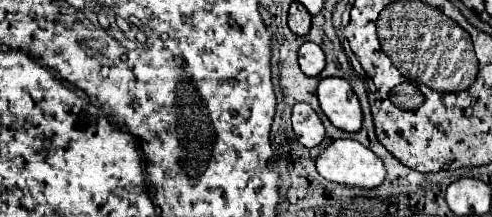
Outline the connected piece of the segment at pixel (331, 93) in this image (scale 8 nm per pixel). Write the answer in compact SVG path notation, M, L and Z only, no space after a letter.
M326 77L318 85L318 101L324 115L332 121L334 127L344 131L362 129L362 109L358 95L354 95L350 83L342 77Z

